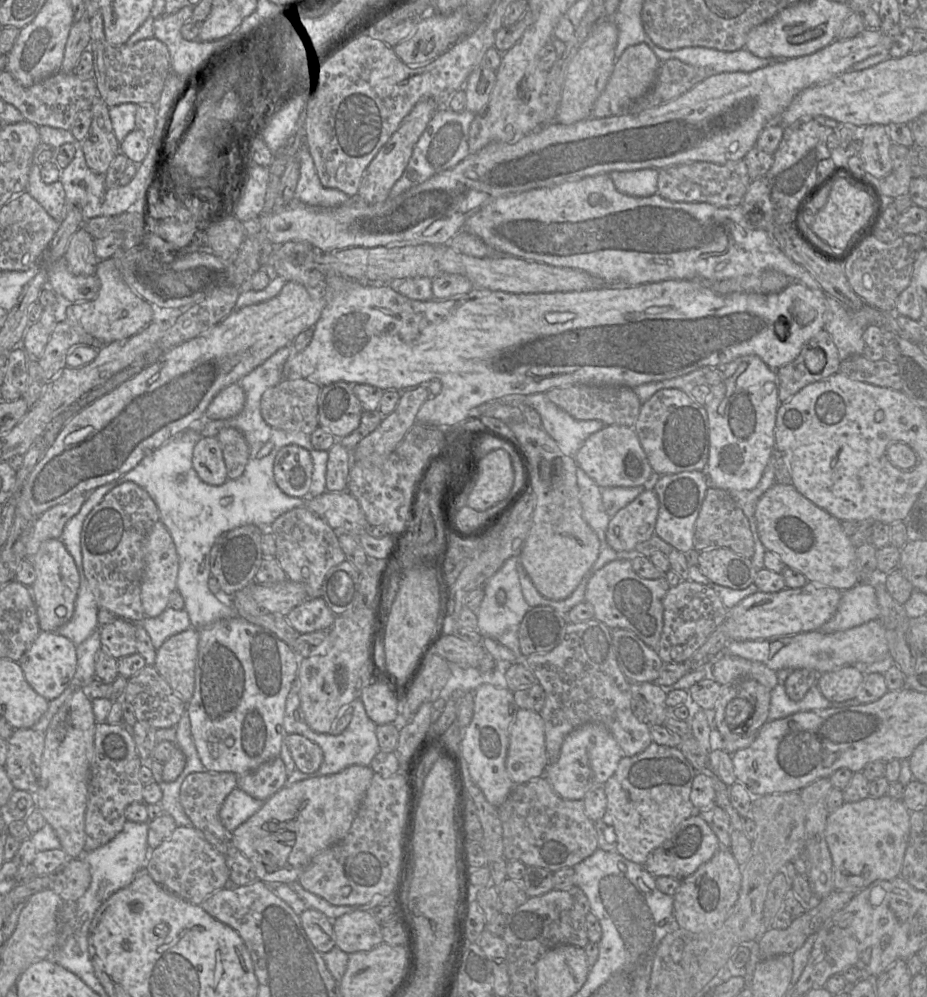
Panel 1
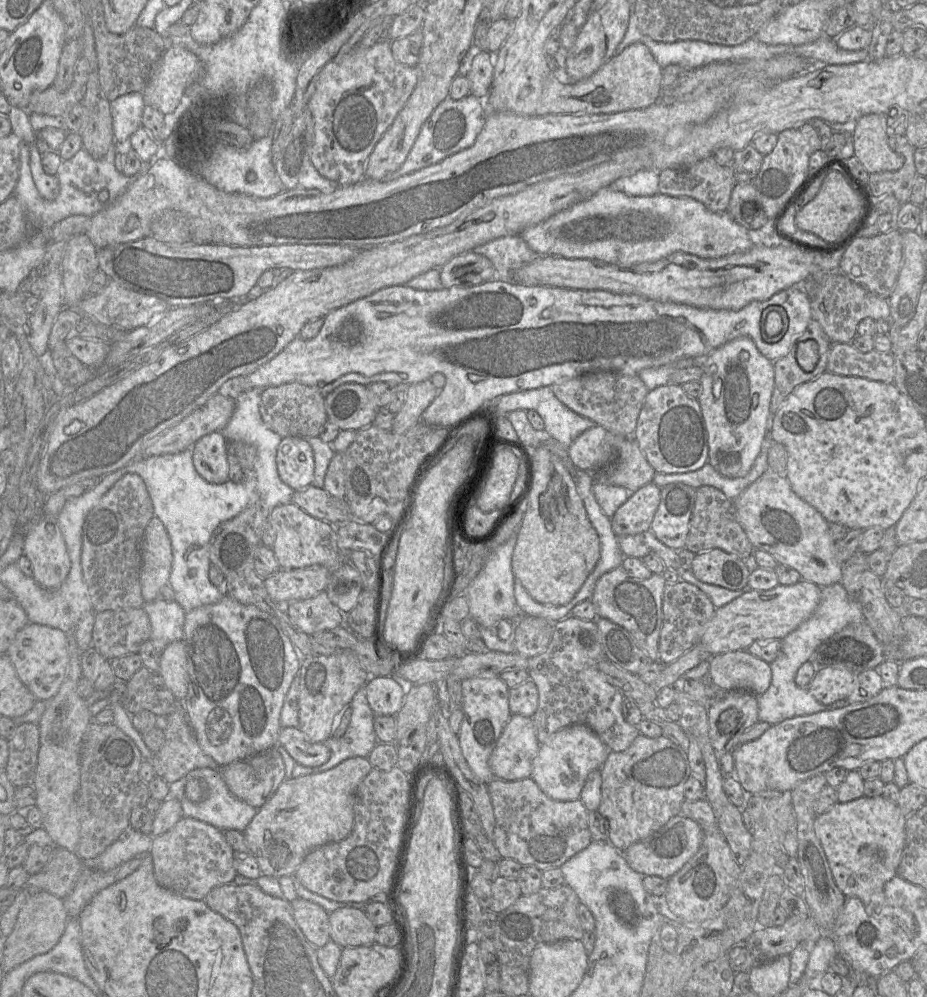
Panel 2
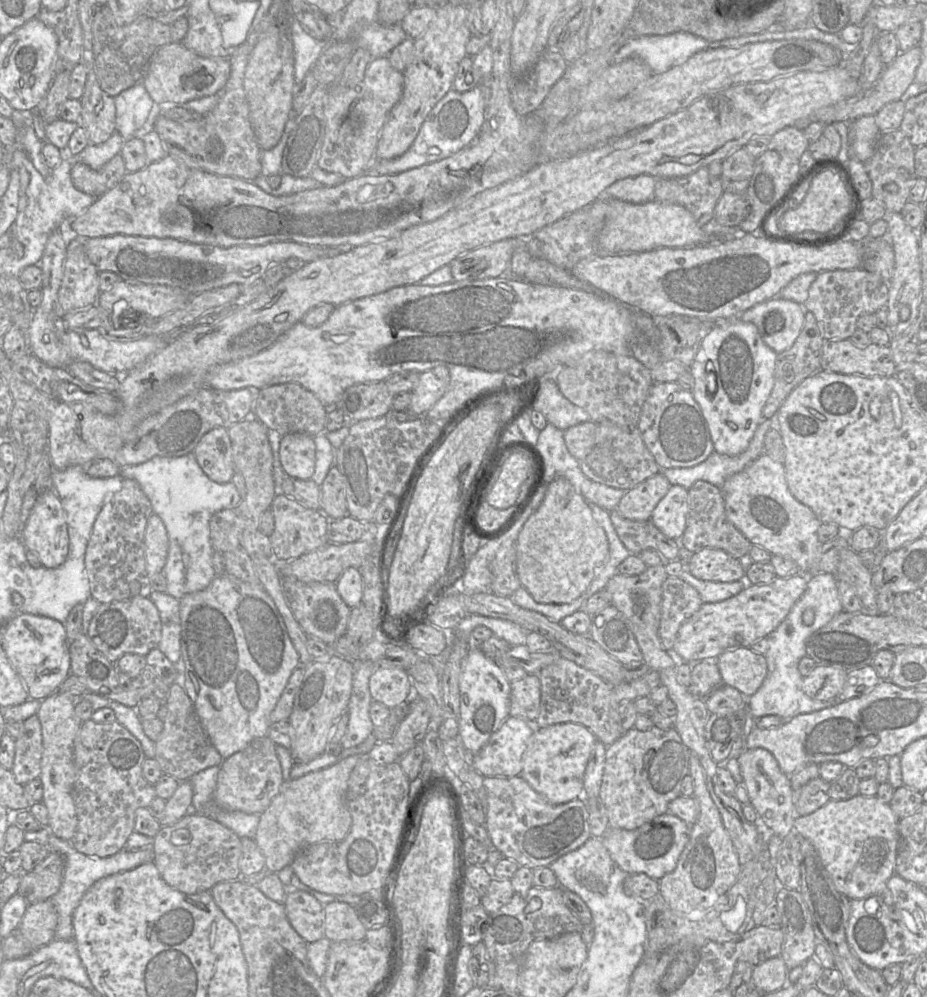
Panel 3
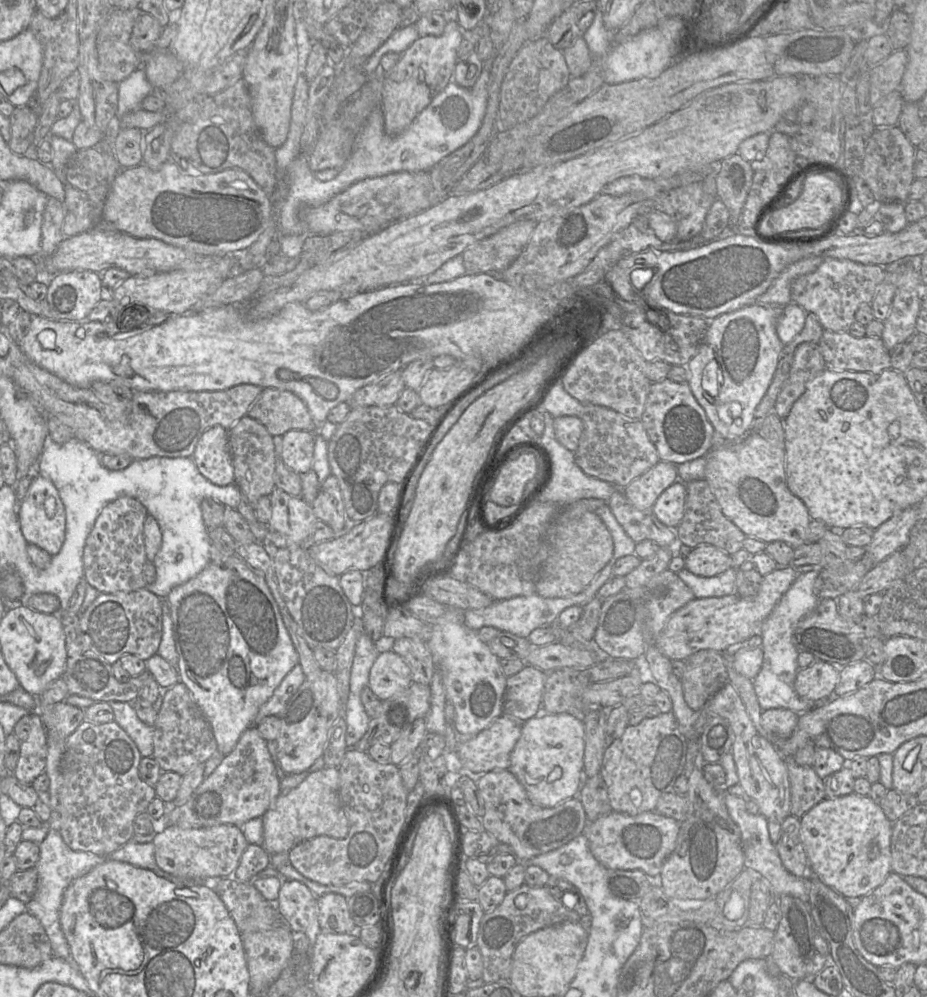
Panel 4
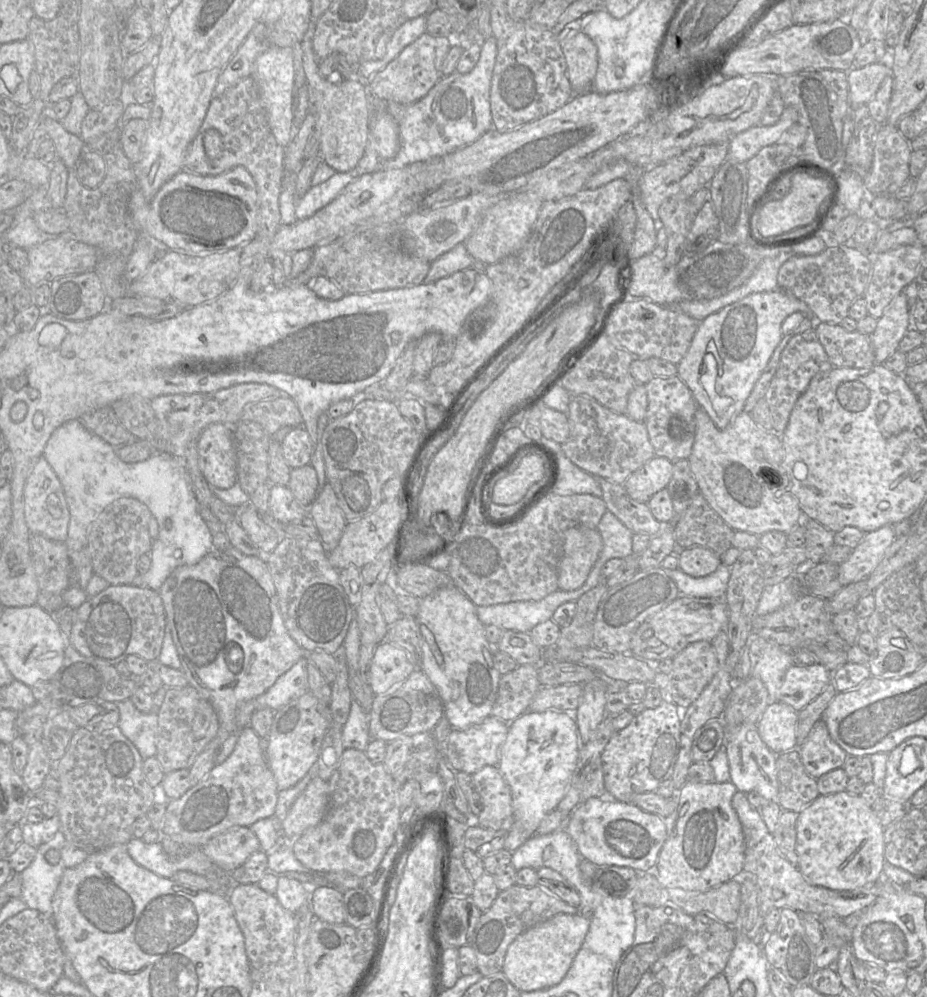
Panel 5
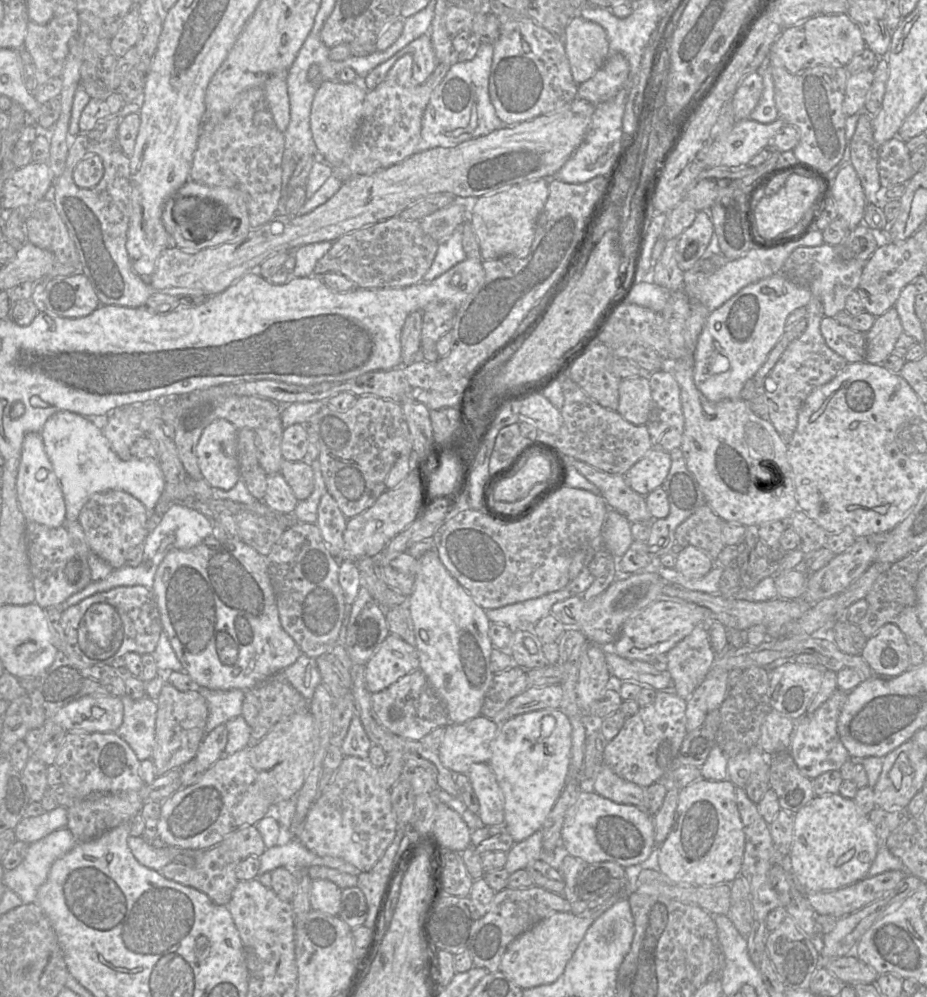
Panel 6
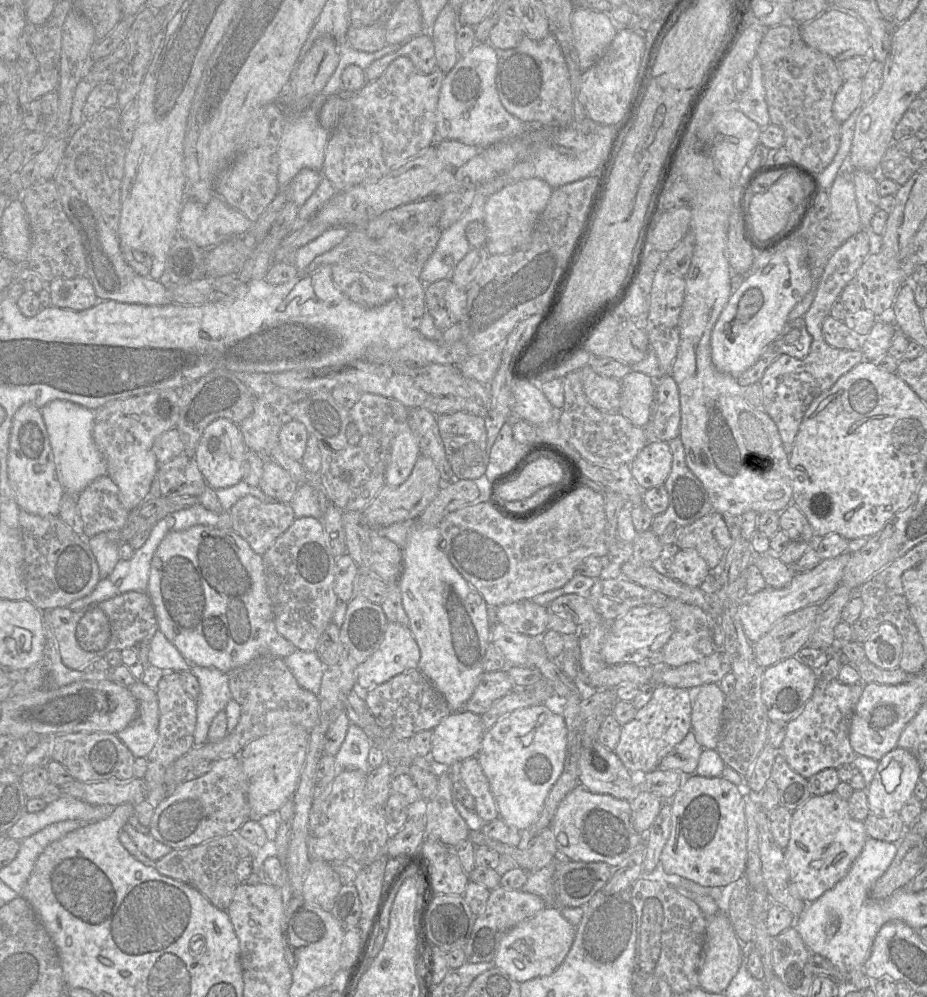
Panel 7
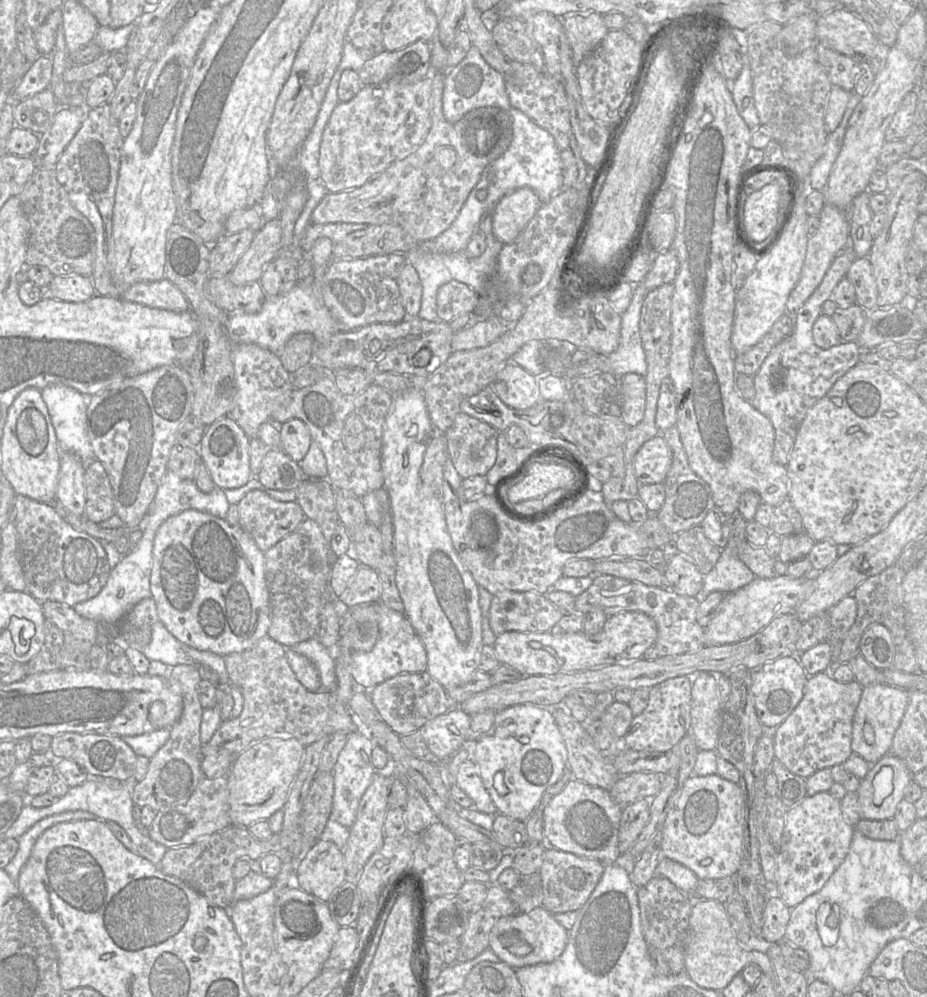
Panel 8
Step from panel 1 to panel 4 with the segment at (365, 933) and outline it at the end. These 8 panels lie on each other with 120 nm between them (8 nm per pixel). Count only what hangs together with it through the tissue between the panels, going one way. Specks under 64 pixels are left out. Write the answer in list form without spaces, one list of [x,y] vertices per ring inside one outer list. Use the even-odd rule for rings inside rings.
[[[327,893],[318,897],[318,925],[321,932],[333,934],[356,933],[350,916],[346,898],[337,893]]]

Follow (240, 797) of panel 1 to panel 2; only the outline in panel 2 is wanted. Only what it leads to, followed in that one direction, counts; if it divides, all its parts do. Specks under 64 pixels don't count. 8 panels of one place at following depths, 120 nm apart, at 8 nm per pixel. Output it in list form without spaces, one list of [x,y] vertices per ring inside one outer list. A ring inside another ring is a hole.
[[[203,769],[202,771],[193,770],[189,772],[187,781],[185,781],[183,785],[183,791],[186,783],[192,778],[202,778],[207,782],[209,796],[206,800],[200,803],[192,803],[186,797],[184,797],[180,801],[183,809],[183,817],[197,819],[212,825],[221,831],[237,830],[239,832],[243,832],[257,813],[258,809],[238,799],[229,791],[226,783],[223,780],[221,769]]]

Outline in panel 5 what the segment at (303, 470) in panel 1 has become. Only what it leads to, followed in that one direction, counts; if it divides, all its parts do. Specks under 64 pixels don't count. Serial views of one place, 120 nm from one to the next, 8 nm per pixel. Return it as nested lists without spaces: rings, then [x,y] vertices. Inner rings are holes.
[[[303,426],[292,428],[284,437],[281,448],[283,458],[291,469],[310,464],[313,444]]]

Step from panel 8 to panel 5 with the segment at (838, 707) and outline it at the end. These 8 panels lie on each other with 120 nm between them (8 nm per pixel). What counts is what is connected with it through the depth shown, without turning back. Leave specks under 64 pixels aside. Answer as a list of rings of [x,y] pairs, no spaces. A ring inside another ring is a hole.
[[[819,720],[803,744],[797,746],[807,773],[818,780],[826,773],[842,768],[848,754],[830,737],[826,723]]]

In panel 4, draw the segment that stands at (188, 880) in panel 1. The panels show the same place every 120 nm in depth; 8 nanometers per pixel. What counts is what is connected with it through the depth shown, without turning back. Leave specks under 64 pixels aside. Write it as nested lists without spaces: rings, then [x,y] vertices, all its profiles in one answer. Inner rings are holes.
[[[160,824],[152,841],[158,867],[181,879],[206,879],[232,876],[248,842],[240,828],[221,824],[202,828],[181,828]]]

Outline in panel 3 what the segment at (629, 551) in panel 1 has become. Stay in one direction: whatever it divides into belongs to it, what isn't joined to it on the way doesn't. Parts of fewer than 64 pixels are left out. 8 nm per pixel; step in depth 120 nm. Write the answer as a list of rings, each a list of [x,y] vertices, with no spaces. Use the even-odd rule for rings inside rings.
[[[662,471],[627,490],[618,503],[617,510],[626,519],[647,521],[671,484]]]

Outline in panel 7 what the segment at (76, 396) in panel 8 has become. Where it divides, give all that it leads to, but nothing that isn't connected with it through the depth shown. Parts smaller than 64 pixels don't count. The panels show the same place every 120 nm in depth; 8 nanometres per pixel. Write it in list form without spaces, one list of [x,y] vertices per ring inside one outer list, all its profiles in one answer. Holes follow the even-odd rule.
[[[52,400],[41,408],[59,482],[64,493],[78,496],[96,478],[107,475],[104,456],[93,440],[94,411],[66,400]]]

